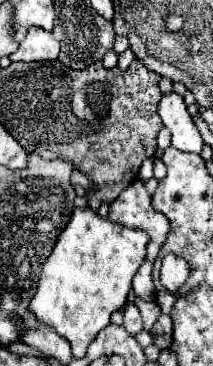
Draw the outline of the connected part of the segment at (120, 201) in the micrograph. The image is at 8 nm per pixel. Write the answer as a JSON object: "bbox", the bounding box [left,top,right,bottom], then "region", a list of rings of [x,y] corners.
{"bbox":[108,179,170,263],"region":[[[136,179],[132,185],[128,185],[110,203],[108,219],[118,223],[118,225],[142,229],[144,233],[148,233],[150,241],[148,241],[148,249],[146,249],[148,251],[146,259],[150,263],[156,259],[158,249],[166,241],[166,235],[168,235],[168,229],[170,229],[168,219],[152,207],[152,197],[144,189],[144,183],[140,179]]]}

